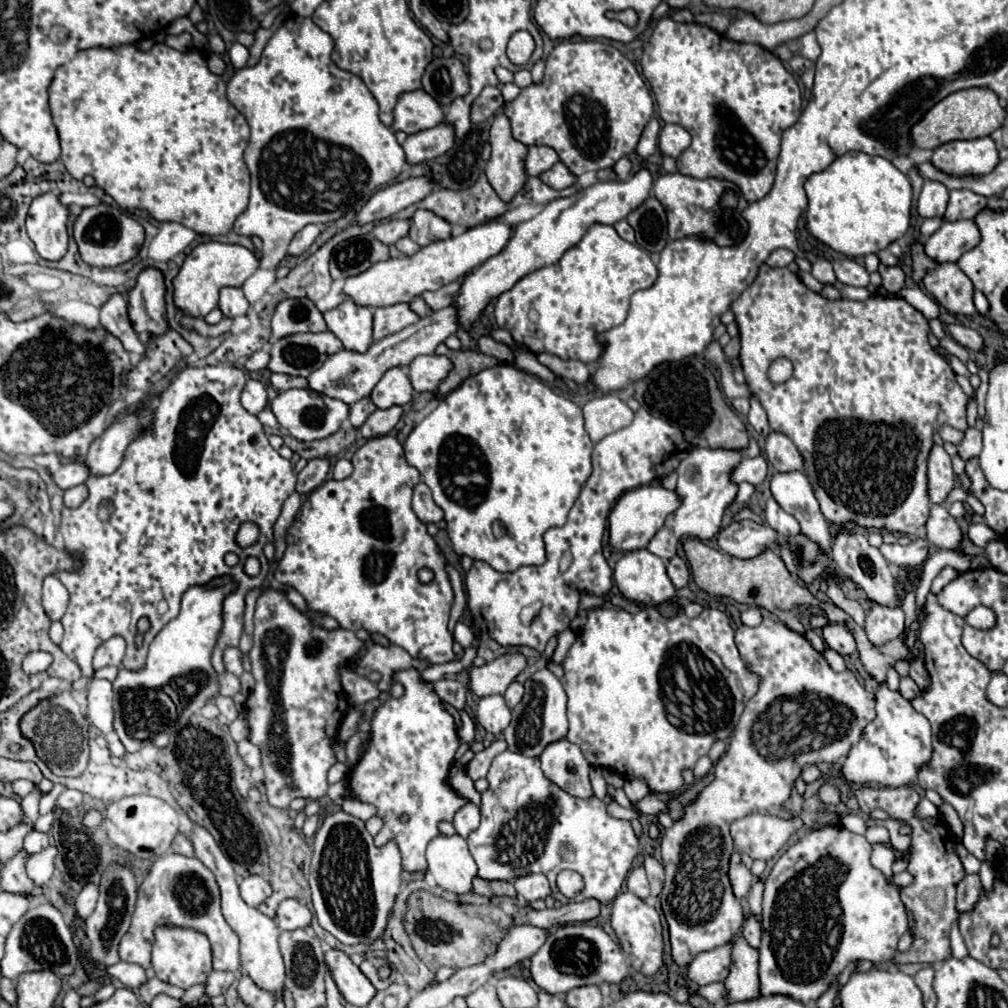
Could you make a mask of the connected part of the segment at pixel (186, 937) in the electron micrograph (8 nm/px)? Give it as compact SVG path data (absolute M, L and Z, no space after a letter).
M161 926L155 930L155 944L153 944L153 968L157 978L169 982L179 988L191 988L207 980L213 972L211 968L211 948L205 934L175 926Z

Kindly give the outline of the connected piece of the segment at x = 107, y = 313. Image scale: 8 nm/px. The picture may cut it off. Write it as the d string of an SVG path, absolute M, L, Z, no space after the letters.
M113 294L109 302L101 308L101 326L121 340L123 348L131 354L143 356L145 346L139 342L135 330L131 328L129 316L127 316L127 304L121 294Z

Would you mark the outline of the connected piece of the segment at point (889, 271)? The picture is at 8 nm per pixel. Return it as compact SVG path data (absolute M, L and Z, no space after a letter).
M881 264L879 266L879 274L883 278L883 288L889 294L897 294L905 286L905 274L903 274L903 270L899 266L885 266L885 264Z

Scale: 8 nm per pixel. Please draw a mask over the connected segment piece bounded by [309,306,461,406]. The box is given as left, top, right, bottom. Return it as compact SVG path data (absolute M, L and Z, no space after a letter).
M447 306L447 308L437 310L435 314L431 314L427 318L421 318L417 324L403 328L397 334L391 334L391 336L387 336L387 338L383 338L379 342L373 342L371 348L365 354L351 352L351 350L341 350L337 354L329 356L325 360L325 364L309 376L309 388L319 392L319 394L343 400L345 404L351 406L357 400L369 396L371 390L375 388L375 384L379 382L379 378L389 368L407 366L419 354L433 354L435 348L441 342L445 342L449 334L455 334L459 328L461 328L461 324L459 324L459 318L457 318L457 308L455 306Z

